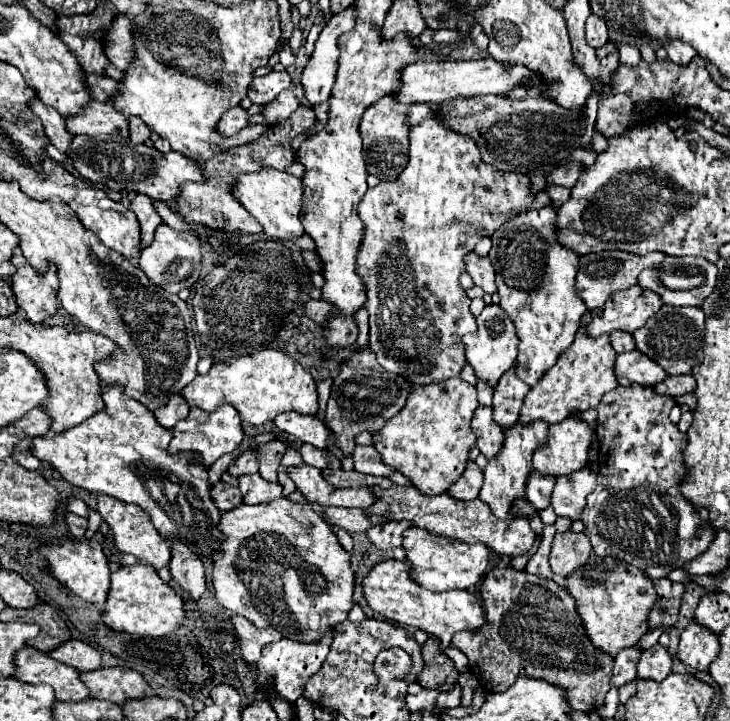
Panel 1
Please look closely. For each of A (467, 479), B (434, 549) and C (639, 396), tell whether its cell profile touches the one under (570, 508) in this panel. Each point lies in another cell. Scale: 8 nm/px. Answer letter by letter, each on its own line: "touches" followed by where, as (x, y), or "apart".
A: apart
B: apart
C: touches (588, 494)

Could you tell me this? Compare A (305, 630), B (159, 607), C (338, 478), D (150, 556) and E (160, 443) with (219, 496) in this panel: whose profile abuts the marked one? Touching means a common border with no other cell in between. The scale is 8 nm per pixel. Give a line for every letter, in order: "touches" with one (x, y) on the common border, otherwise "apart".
A: touches (233, 507)
B: apart
C: apart
D: apart
E: touches (213, 499)

